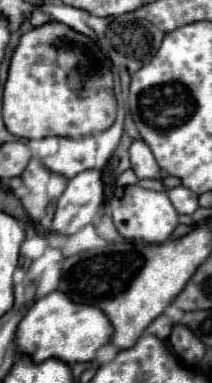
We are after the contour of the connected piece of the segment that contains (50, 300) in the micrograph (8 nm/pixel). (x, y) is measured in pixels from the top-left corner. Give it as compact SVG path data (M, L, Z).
M51 292L33 302L17 328L17 354L29 354L35 362L59 358L63 362L91 362L101 346L111 340L113 324L107 314L91 304L73 302L65 292Z

